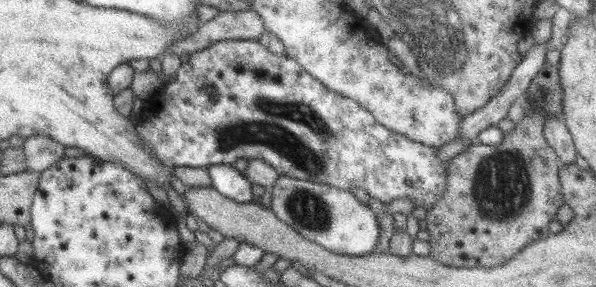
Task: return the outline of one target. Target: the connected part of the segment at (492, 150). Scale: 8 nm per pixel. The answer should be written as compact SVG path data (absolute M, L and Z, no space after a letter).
M545 61L544 66L531 78L531 83L527 86L523 97L520 99L524 109L529 103L528 107L531 107L531 111L525 111L523 113L523 118L521 118L519 122L514 123L513 130L504 133L501 143L497 146L485 146L476 142L468 145L468 147L466 147L462 152L454 155L453 158L446 162L447 170L445 170L445 173L447 173L447 179L445 183L445 190L443 191L442 197L439 197L432 205L432 208L427 210L424 217L425 222L427 223L427 229L425 231L427 231L429 235L427 243L429 243L430 251L428 257L430 259L433 259L436 263L445 266L452 266L453 268L493 268L499 266L500 264L505 264L507 261L510 261L523 247L529 246L530 244L533 244L533 241L539 241L540 239L543 239L543 237L547 237L547 235L550 234L548 231L549 223L552 220L555 220L557 209L564 203L558 178L558 171L562 165L562 161L556 156L556 153L545 141L545 138L543 137L543 125L545 125L545 121L547 121L549 117L556 117L560 115L559 113L562 113L561 99L563 99L563 90L561 90L561 84L559 84L558 66L548 64Z

